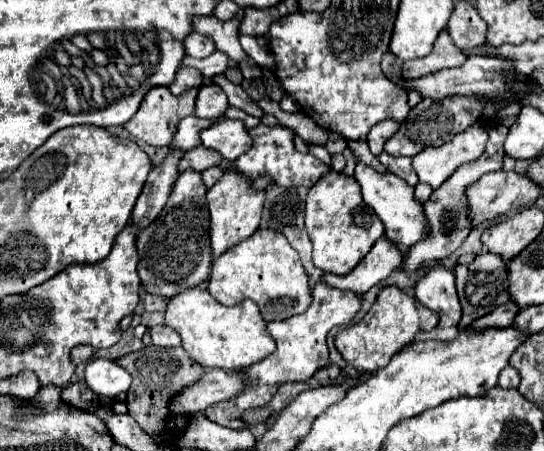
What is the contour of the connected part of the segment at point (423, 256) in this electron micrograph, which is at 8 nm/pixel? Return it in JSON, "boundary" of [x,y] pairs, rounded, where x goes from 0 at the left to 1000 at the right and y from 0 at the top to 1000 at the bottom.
{"boundary":[[[899,275],[899,315],[892,337],[873,355],[862,359],[855,368],[847,368],[825,399],[818,399],[803,421],[796,421],[792,439],[778,452],[778,470],[781,470],[781,488],[789,497],[792,523],[785,523],[781,532],[770,532],[767,541],[759,541],[748,563],[744,563],[744,581],[741,581],[741,599],[748,608],[767,603],[774,590],[789,585],[789,581],[811,581],[814,572],[829,568],[847,537],[858,528],[862,510],[862,488],[858,488],[858,448],[855,448],[855,417],[869,404],[877,404],[888,386],[895,381],[910,381],[925,373],[925,319],[928,319],[928,302],[932,302],[932,284],[921,275]]]}

